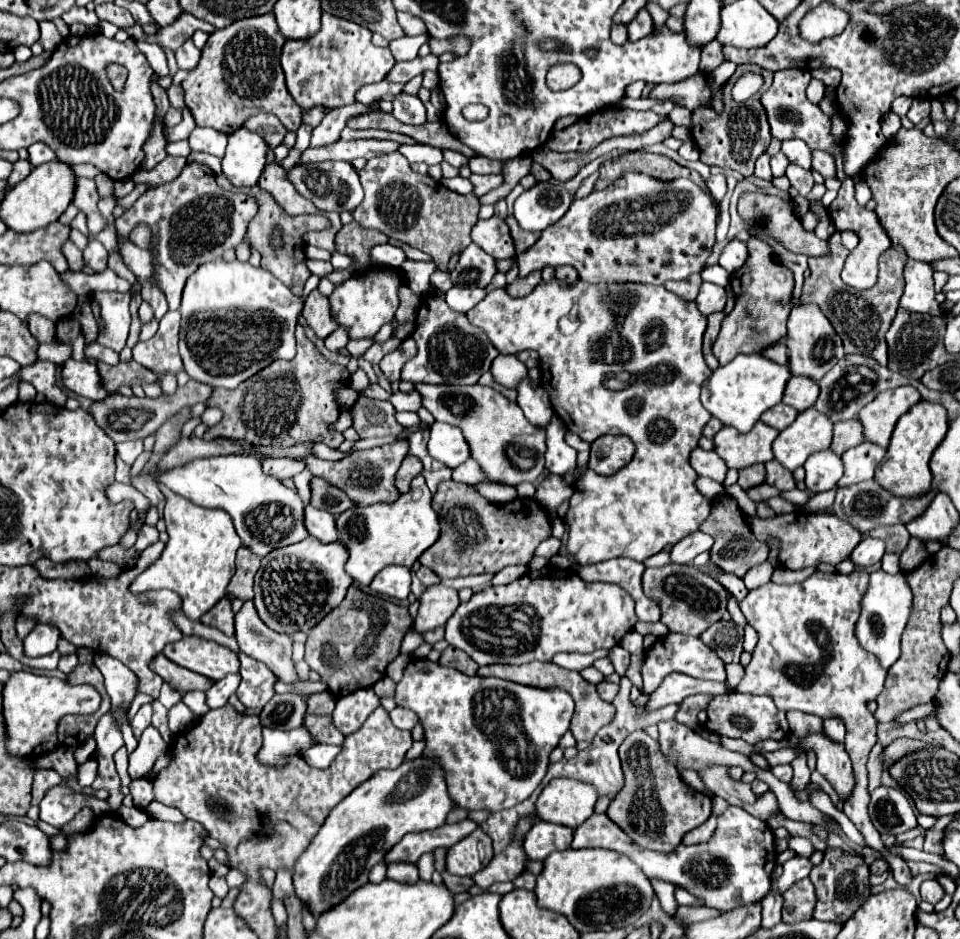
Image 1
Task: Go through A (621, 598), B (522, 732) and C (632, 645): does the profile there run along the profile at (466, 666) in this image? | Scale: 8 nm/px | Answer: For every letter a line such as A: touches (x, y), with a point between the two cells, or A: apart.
A: touches (466, 653)
B: touches (456, 669)
C: apart

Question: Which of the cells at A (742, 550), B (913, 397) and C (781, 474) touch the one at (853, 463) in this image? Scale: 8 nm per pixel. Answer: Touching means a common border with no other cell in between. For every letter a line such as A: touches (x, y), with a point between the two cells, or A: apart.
A: apart
B: touches (876, 443)
C: apart

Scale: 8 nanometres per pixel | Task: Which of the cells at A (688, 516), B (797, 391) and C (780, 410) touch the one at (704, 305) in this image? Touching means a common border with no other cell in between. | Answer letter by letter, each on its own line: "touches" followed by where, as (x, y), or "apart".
A: touches (700, 310)
B: apart
C: apart

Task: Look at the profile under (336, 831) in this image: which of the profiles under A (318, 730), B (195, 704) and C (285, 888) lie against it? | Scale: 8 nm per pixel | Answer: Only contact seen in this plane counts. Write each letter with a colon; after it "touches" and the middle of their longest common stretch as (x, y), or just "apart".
A: apart
B: apart
C: touches (292, 883)

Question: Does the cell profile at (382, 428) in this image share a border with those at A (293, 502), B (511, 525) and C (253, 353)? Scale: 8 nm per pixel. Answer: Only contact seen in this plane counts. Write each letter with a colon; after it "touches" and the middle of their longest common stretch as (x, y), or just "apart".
A: apart
B: apart
C: apart

